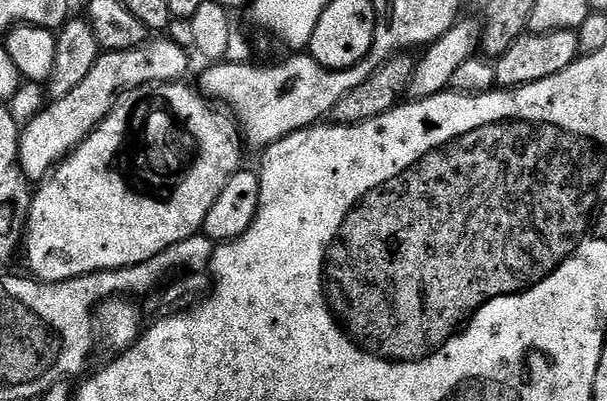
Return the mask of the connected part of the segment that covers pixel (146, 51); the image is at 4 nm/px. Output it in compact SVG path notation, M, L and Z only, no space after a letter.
M153 36L148 42L130 50L107 50L95 60L95 68L87 72L79 88L71 88L67 96L54 98L21 130L19 156L21 171L30 180L41 180L53 167L69 156L82 140L113 111L113 106L129 90L152 86L158 82L179 82L189 70L190 51L175 44L167 36Z

